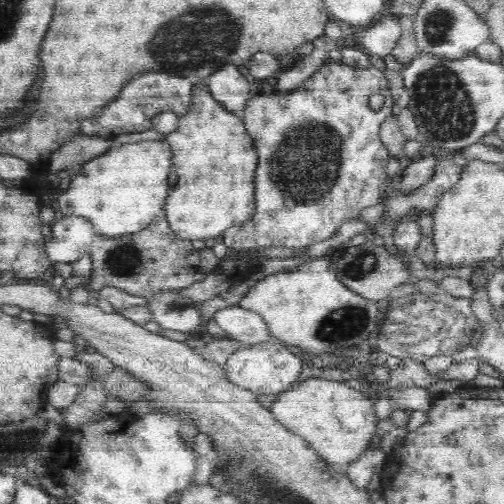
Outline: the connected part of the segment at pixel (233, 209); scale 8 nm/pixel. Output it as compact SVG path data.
M210 91L208 92L194 92L192 99L191 110L184 116L179 117L178 127L176 130L171 132L165 138L167 143L170 145L170 150L172 153L172 166L174 166L174 172L178 176L178 180L168 193L168 196L165 200L165 205L163 211L166 215L166 220L168 221L169 227L172 229L172 232L176 233L176 236L180 240L198 240L198 239L208 239L216 238L220 236L225 230L228 230L231 226L242 224L246 222L255 211L255 184L254 184L254 172L256 172L256 162L258 162L258 153L256 152L254 144L254 139L247 133L245 124L243 123L242 118L239 114L232 113L220 103L218 100L214 100Z

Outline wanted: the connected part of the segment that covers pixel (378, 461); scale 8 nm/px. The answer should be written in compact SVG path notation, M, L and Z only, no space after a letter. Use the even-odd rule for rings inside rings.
M380 448L363 452L359 459L344 468L352 484L359 490L366 490L374 474L380 474L386 465L386 455Z

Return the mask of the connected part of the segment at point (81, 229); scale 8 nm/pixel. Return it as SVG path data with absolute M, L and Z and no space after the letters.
M58 216L52 226L51 240L46 242L50 262L73 263L90 252L97 236L92 223L81 216Z

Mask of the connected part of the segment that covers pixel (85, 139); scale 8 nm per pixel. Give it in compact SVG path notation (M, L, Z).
M76 135L72 137L72 140L63 144L60 150L53 152L50 162L46 162L46 164L50 164L50 168L52 168L50 172L58 172L62 168L66 168L66 170L72 168L75 171L86 161L104 154L112 146L115 146L113 139Z

